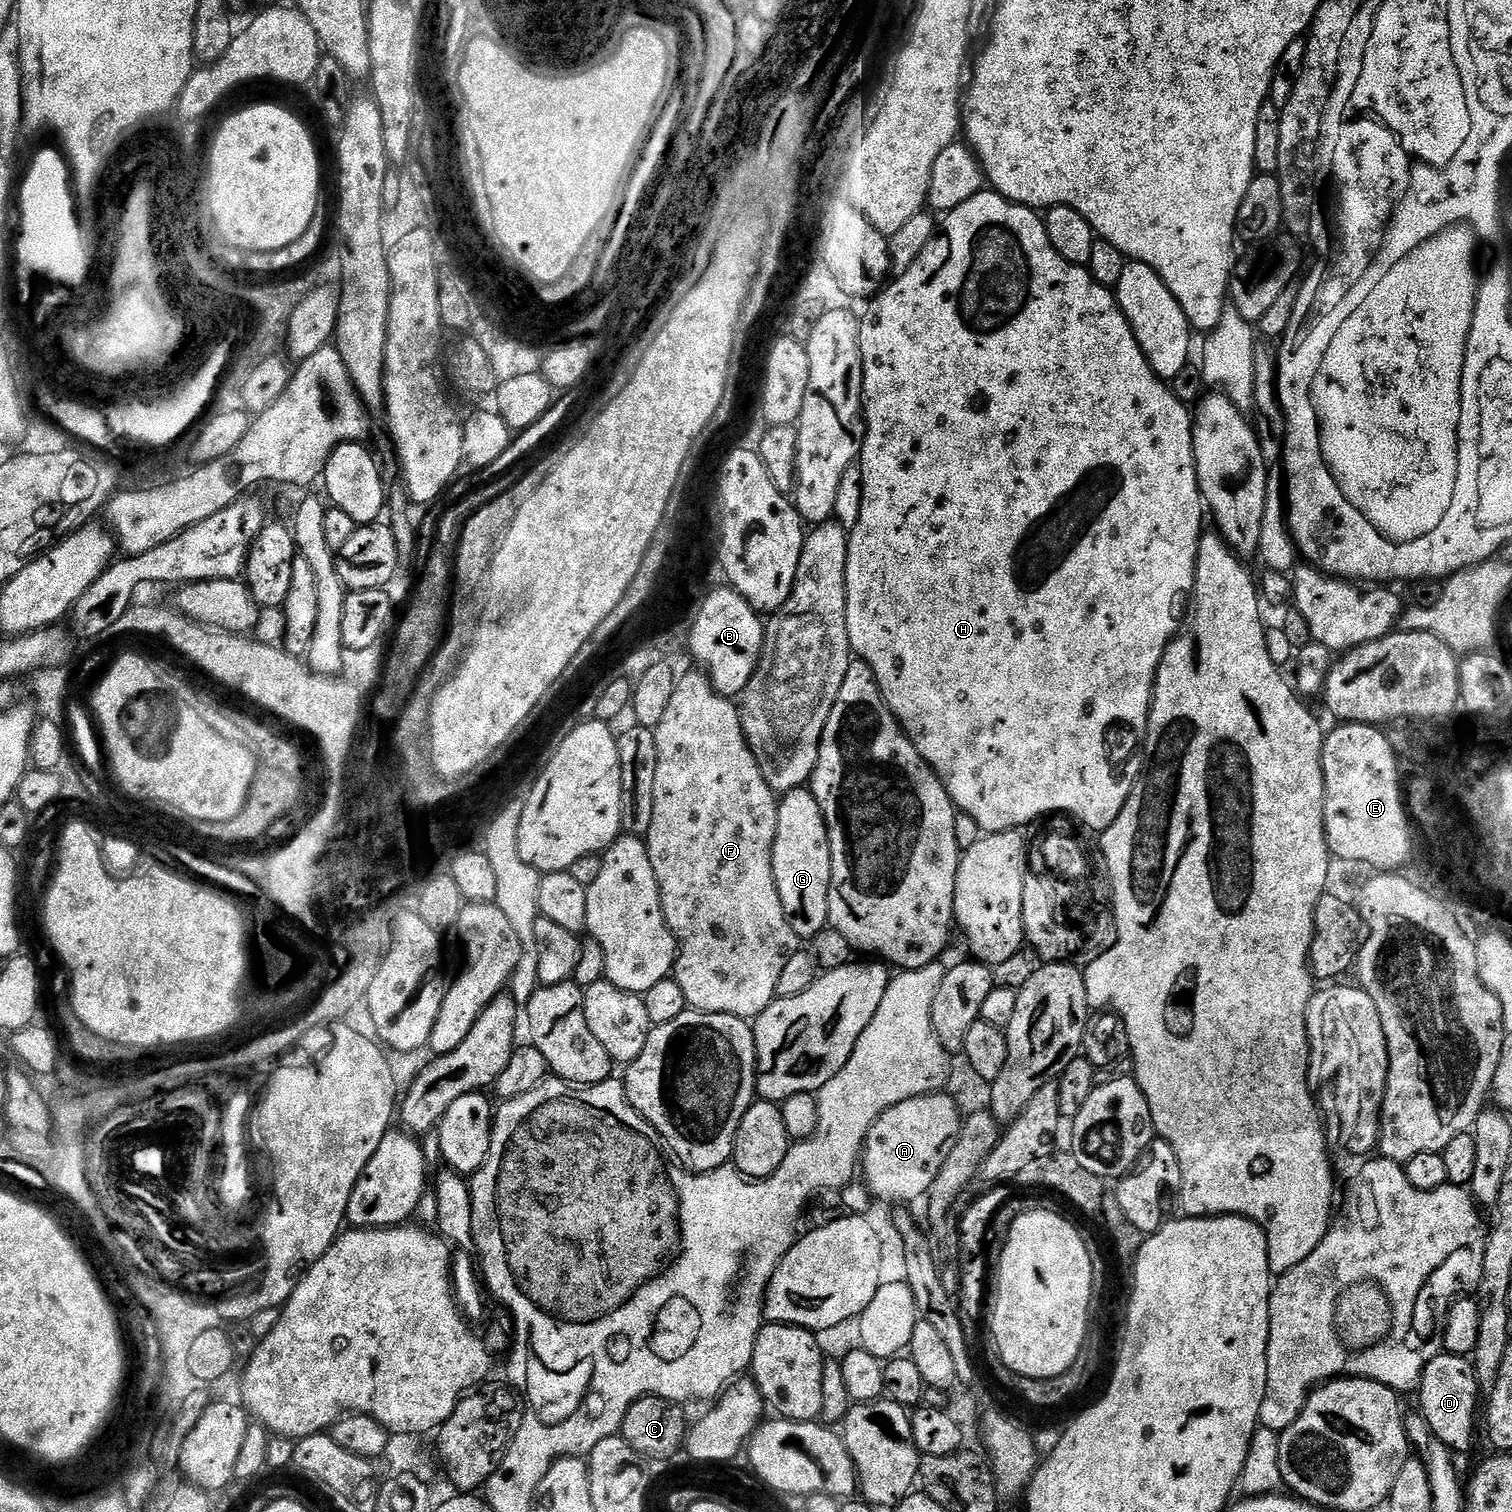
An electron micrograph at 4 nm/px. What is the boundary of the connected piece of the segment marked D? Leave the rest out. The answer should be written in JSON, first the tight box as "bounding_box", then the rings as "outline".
{"bounding_box":[1418,1354,1478,1453],"outline":[[[1441,1354],[1424,1367],[1420,1375],[1418,1393],[1424,1421],[1430,1430],[1447,1446],[1457,1453],[1464,1452],[1472,1442],[1472,1430],[1478,1424],[1478,1404],[1476,1408],[1476,1388],[1478,1381],[1471,1359],[1463,1356]]]}

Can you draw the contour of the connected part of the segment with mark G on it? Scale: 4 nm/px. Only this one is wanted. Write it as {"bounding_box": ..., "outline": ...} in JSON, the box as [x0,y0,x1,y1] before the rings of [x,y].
{"bounding_box":[772,787,832,941],"outline":[[[807,787],[795,788],[793,792],[783,793],[779,797],[778,830],[772,847],[772,869],[774,870],[774,882],[778,886],[778,898],[782,898],[782,910],[786,914],[786,922],[790,922],[790,930],[794,930],[794,934],[801,941],[811,941],[812,937],[829,927],[828,895],[832,877],[832,859],[824,815],[814,794]]]}

